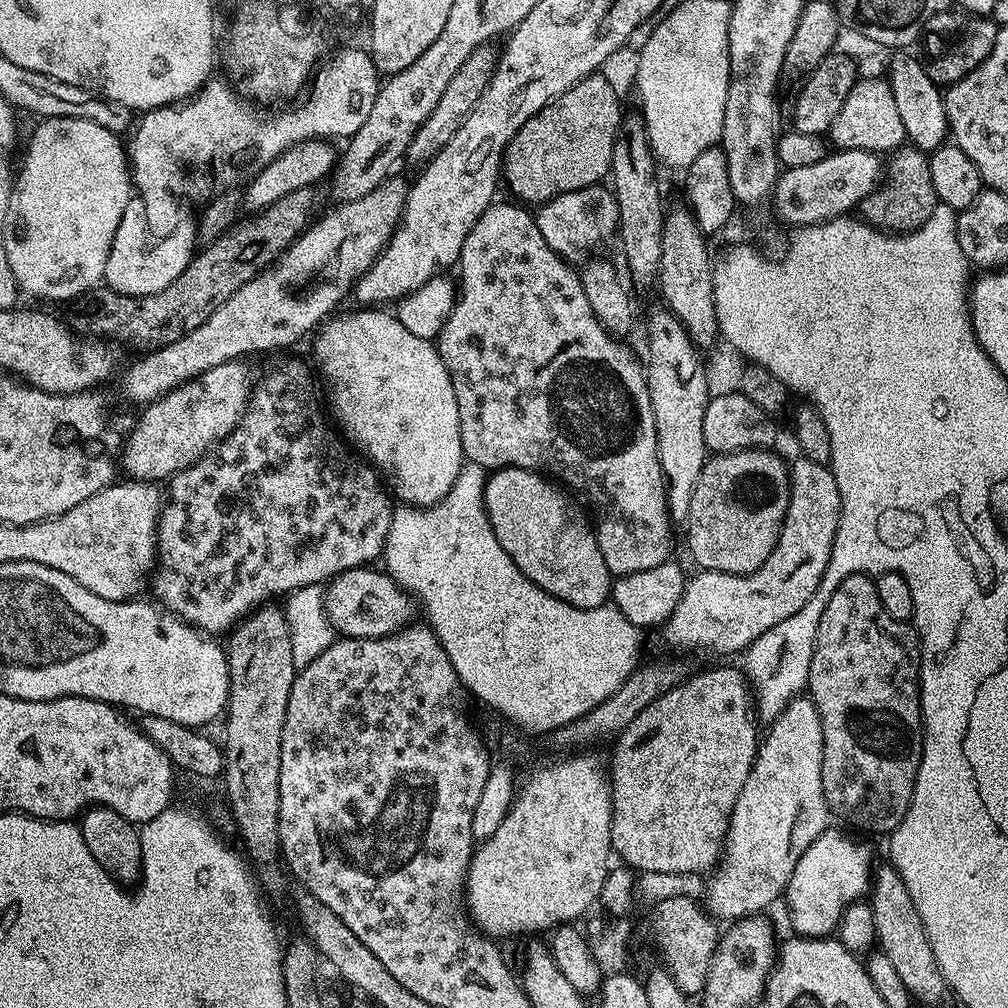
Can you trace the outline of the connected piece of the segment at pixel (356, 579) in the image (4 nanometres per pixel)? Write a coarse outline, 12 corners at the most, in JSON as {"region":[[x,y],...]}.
{"region":[[352,568],[327,585],[341,637],[390,636],[413,597],[387,571]]}

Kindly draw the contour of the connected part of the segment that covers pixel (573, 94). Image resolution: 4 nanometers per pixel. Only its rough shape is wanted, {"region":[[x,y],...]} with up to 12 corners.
{"region":[[587,76],[504,151],[524,206],[611,173],[620,96]]}

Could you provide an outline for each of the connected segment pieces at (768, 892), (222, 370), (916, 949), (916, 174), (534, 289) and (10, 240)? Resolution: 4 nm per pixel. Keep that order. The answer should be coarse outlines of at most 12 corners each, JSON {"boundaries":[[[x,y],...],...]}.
{"boundaries":[[[822,722],[767,725],[702,903],[727,922],[787,893],[829,827]],[[232,360],[147,405],[122,449],[164,482],[239,426],[252,372]],[[891,863],[870,889],[879,951],[913,1001],[940,1004],[944,976]],[[901,147],[858,206],[881,232],[921,228],[937,206],[928,156]],[[533,213],[466,234],[438,337],[465,457],[669,563],[645,369]],[[41,119],[6,206],[21,293],[104,279],[134,200],[121,137]]]}

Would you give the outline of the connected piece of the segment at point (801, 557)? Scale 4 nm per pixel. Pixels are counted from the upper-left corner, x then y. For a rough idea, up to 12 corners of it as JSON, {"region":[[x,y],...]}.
{"region":[[791,461],[770,558],[697,571],[670,647],[743,653],[812,599],[840,525],[828,464]]}

